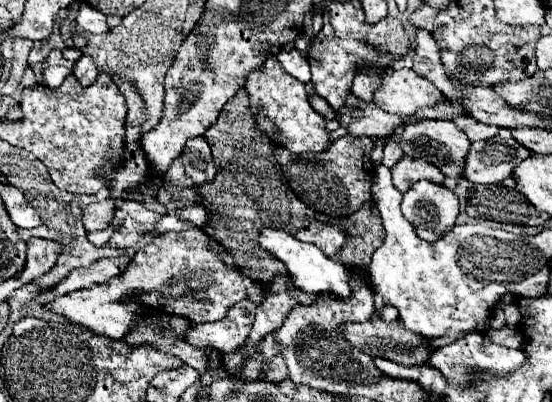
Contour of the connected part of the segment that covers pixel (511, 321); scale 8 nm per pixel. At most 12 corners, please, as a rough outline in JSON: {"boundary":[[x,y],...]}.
{"boundary":[[502,305],[496,307],[502,307],[506,315],[506,325],[516,327],[520,323],[520,311],[516,305]]}

